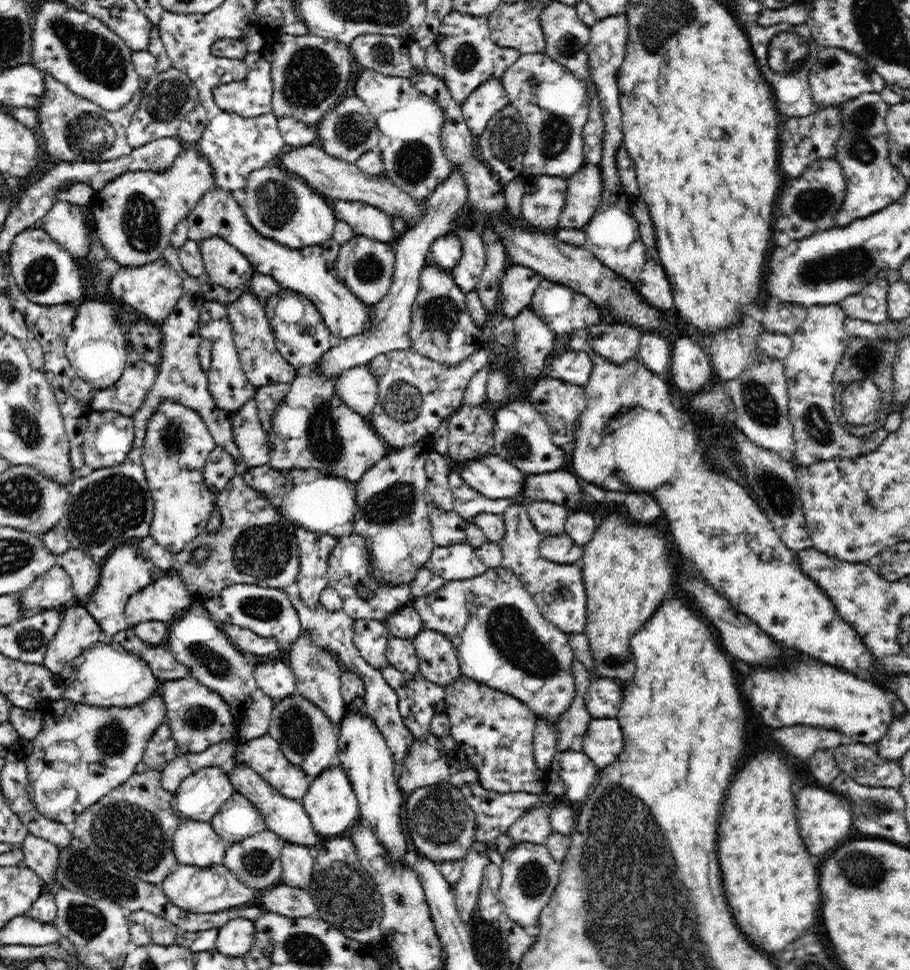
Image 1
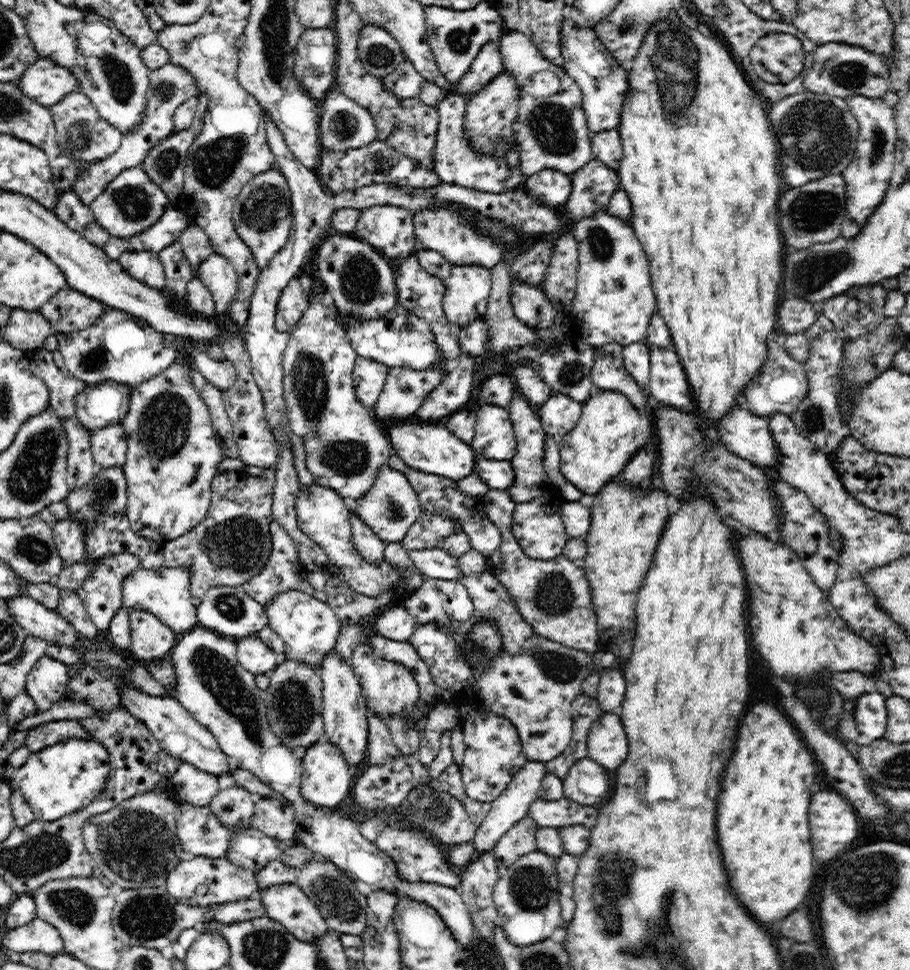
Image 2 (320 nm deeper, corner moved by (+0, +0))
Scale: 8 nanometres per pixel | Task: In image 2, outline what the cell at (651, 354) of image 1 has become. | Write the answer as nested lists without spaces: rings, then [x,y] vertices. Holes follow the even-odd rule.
[[[636,342],[629,344],[623,348],[623,361],[626,366],[626,371],[630,373],[638,386],[642,389],[645,395],[648,395],[651,390],[649,387],[650,380],[650,359],[649,359],[649,344],[646,342]]]

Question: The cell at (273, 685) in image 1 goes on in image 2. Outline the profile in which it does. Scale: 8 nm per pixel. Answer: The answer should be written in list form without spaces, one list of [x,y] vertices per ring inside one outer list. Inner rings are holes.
[[[257,634],[238,639],[236,645],[238,662],[253,675],[268,674],[285,659],[285,654],[270,650]]]

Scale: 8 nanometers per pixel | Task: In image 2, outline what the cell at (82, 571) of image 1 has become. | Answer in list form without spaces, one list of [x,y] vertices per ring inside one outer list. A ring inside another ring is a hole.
[[[68,517],[51,525],[53,539],[65,566],[83,562],[85,551],[84,527],[78,521]]]

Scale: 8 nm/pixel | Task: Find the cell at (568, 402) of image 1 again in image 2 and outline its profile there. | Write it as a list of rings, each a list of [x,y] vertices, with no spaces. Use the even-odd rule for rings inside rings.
[[[553,393],[537,409],[537,413],[545,432],[558,438],[567,435],[576,426],[582,407],[583,403],[576,402],[565,394]]]

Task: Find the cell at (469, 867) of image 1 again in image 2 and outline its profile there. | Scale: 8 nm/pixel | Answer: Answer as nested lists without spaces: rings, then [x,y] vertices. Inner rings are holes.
[[[526,761],[524,766],[518,770],[510,784],[502,791],[502,794],[491,802],[490,810],[487,812],[485,819],[478,825],[474,838],[471,840],[474,845],[476,857],[482,856],[484,852],[492,852],[495,842],[514,826],[515,822],[522,820],[528,815],[528,810],[538,799],[539,790],[541,789],[542,779],[547,775],[547,768],[544,762]]]

